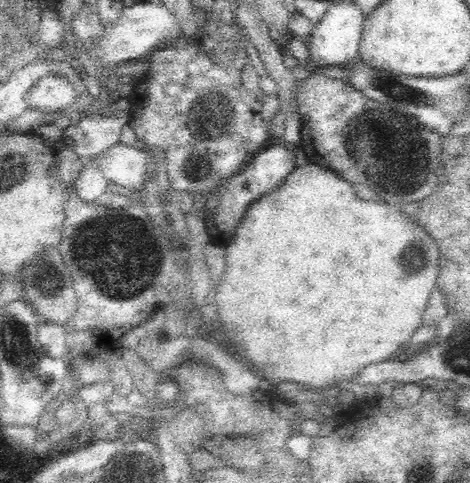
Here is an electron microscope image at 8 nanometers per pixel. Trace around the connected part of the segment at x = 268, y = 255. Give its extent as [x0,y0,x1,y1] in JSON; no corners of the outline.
[213,164,439,389]

